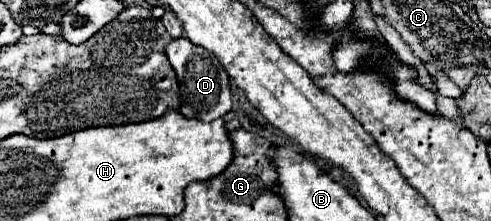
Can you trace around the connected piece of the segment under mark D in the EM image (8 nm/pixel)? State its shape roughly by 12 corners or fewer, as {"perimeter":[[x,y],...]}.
{"perimeter":[[178,38],[166,56],[180,114],[212,122],[232,110],[228,74],[212,52]]}

